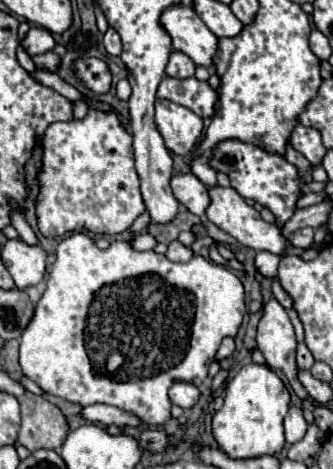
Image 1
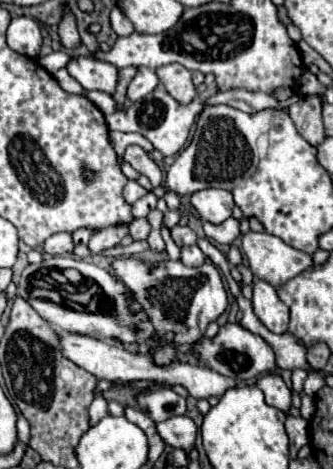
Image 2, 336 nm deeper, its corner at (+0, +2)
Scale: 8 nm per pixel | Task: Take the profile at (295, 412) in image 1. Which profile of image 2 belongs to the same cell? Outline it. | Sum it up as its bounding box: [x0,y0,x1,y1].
[257,373,291,413]

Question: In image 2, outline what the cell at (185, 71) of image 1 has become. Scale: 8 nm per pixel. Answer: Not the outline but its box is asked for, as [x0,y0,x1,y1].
[155,63,197,103]

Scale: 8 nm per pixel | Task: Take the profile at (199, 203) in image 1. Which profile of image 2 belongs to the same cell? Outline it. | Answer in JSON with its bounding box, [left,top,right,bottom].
[189,189,233,223]

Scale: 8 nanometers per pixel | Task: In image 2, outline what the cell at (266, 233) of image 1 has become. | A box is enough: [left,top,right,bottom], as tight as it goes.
[241,231,313,287]

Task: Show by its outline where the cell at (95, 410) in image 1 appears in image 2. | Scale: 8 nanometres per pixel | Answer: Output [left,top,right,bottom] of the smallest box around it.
[157,415,197,451]

